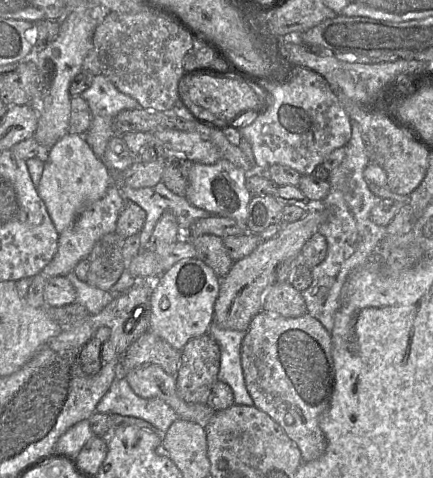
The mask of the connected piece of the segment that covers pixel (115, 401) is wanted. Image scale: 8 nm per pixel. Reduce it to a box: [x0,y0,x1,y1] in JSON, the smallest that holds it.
[96,377,178,432]

